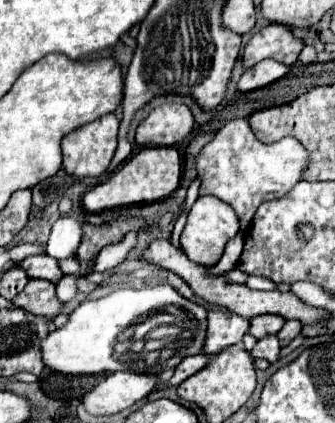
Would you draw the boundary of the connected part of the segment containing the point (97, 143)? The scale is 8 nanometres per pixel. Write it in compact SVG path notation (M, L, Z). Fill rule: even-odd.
M114 113L110 115L104 115L100 119L96 119L94 123L88 123L88 125L82 125L78 129L74 129L72 133L68 133L64 139L62 139L62 155L64 155L64 169L66 173L74 175L74 177L98 177L102 175L114 153L116 153L116 145L118 145L118 125L120 121L116 119Z

